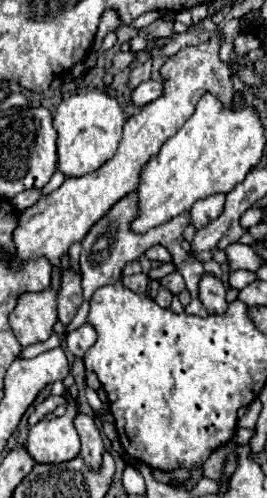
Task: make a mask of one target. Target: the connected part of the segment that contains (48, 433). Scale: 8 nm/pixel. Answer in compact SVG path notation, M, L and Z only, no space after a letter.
M67 393L69 401L66 414L52 420L42 420L30 428L26 450L34 458L36 464L60 464L78 456L80 440L74 428L74 416L77 414L72 397Z

